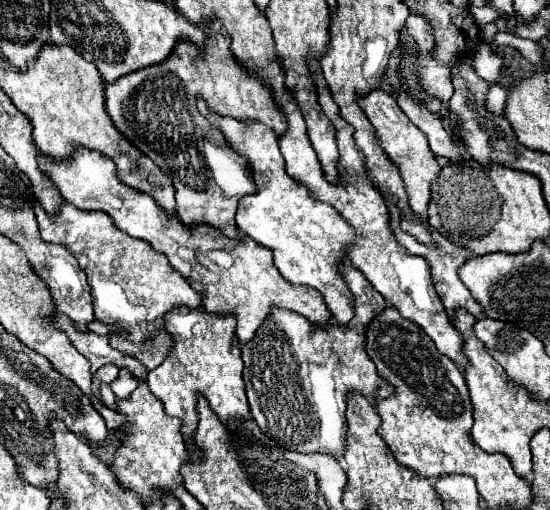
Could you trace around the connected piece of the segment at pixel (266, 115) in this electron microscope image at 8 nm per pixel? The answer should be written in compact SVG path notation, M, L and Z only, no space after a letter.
M215 21L211 27L205 27L205 33L209 35L209 43L205 53L199 53L199 49L191 43L179 43L171 57L159 65L145 67L141 71L133 71L125 77L119 77L113 83L105 85L105 109L113 121L113 125L119 129L123 137L127 137L143 155L147 155L155 165L173 181L173 187L177 191L177 211L179 219L187 227L195 225L209 225L213 229L219 229L225 237L229 239L243 239L241 231L237 229L235 223L235 211L237 211L237 201L245 195L251 195L257 191L255 181L253 181L253 169L249 161L233 151L233 147L227 143L225 135L209 125L209 121L199 113L197 109L197 99L201 97L209 111L217 115L229 115L237 121L259 121L263 125L269 125L277 135L285 133L287 129L287 117L281 113L279 105L273 101L271 91L257 83L255 79L247 77L243 69L237 65L233 59L233 53L229 49L231 41L223 33L221 25Z

